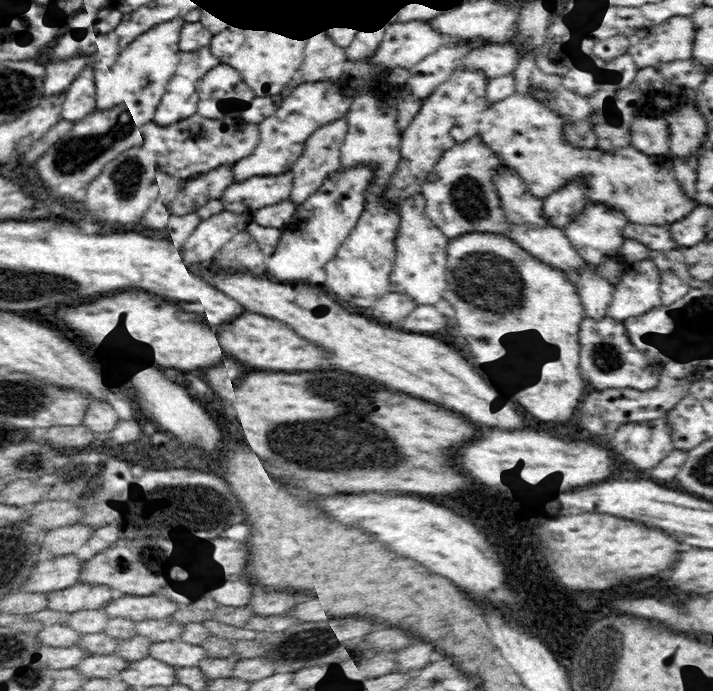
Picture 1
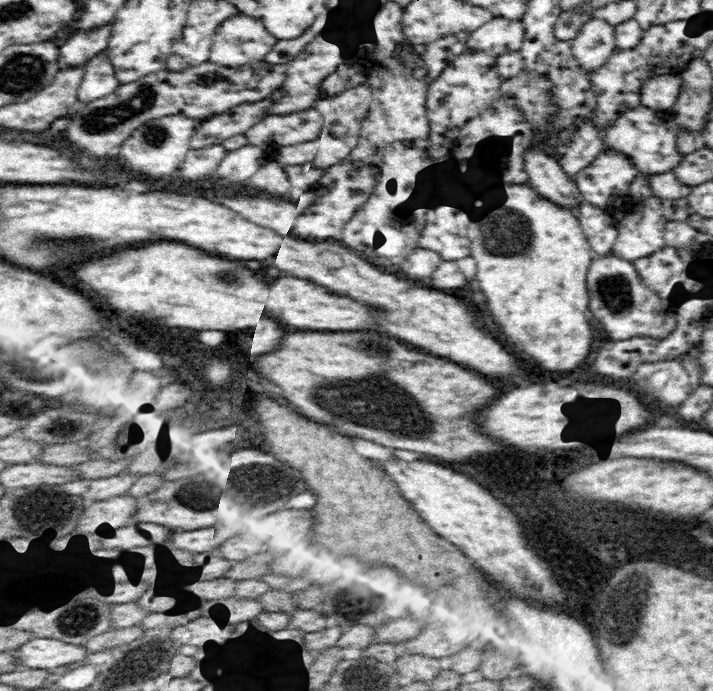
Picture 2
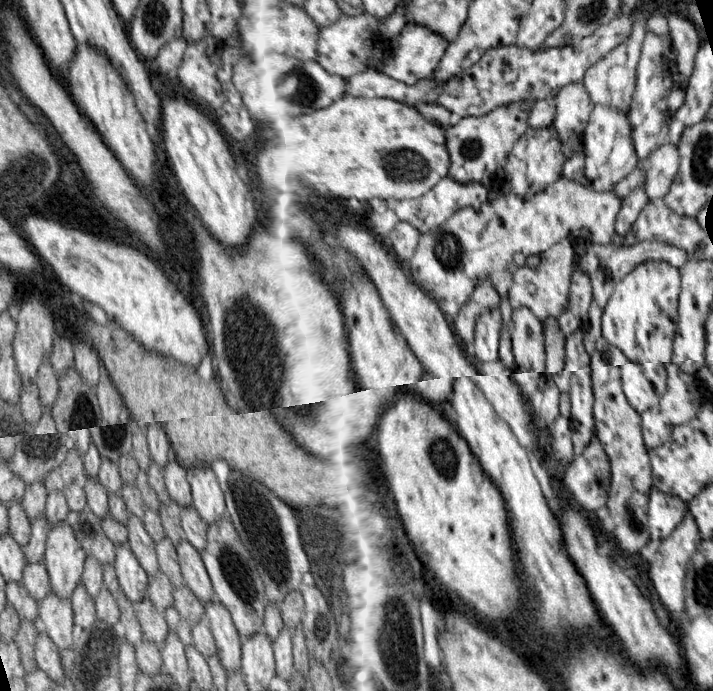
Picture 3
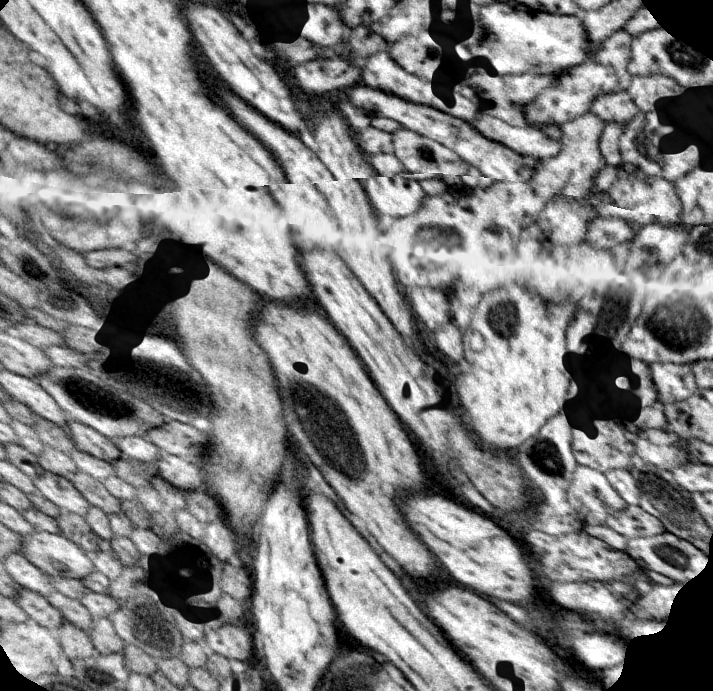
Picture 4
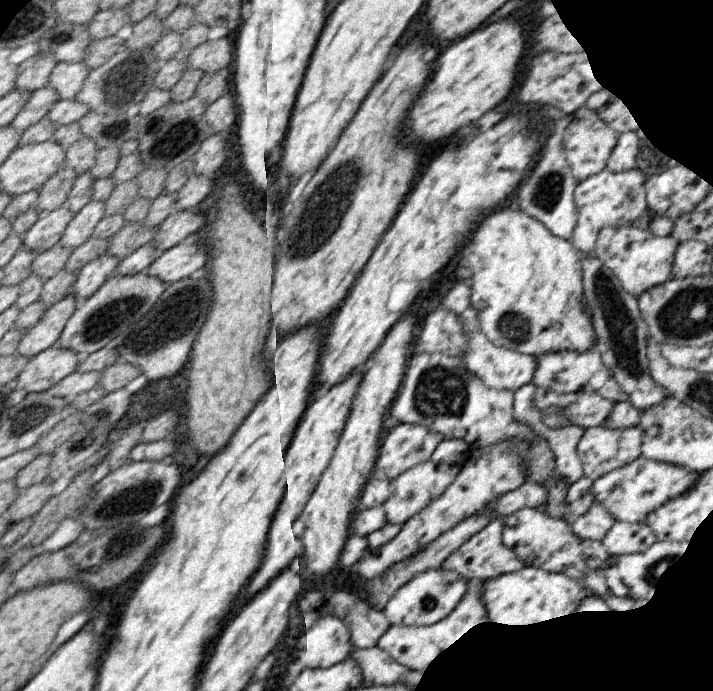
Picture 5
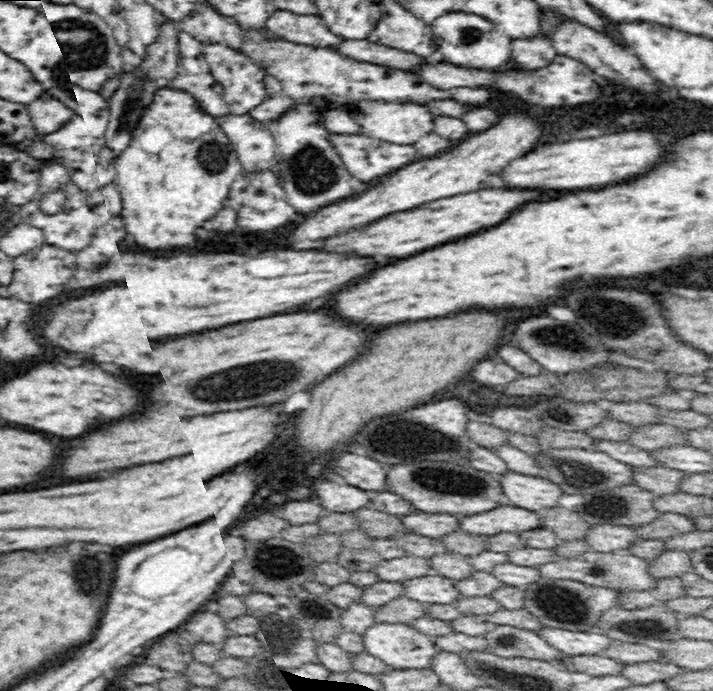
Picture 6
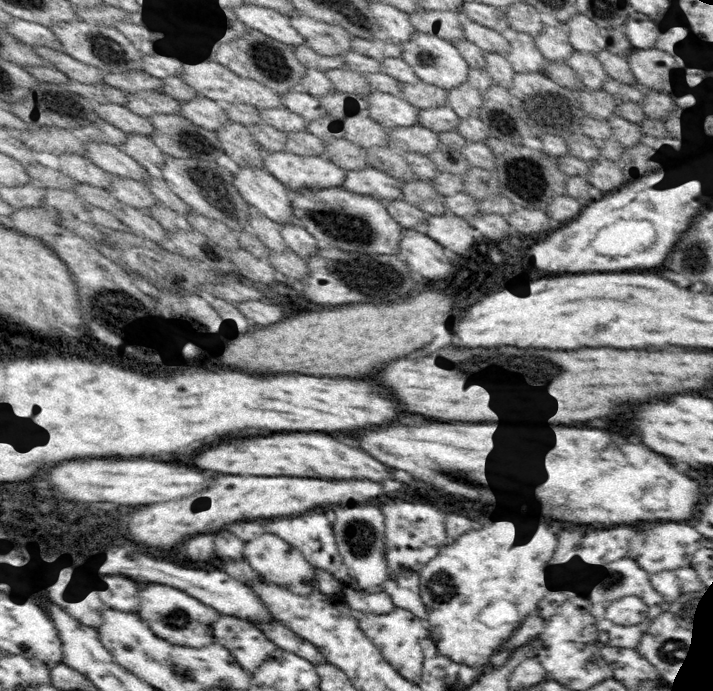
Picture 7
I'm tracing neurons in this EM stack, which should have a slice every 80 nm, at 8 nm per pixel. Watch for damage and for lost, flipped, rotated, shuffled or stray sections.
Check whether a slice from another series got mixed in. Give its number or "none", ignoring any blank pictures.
none

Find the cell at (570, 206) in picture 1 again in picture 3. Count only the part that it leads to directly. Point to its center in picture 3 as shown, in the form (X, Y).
(493, 17)

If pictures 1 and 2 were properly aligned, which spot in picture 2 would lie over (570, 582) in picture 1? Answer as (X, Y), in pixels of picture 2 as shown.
(588, 537)

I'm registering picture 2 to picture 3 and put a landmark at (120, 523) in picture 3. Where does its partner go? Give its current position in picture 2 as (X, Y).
(270, 621)

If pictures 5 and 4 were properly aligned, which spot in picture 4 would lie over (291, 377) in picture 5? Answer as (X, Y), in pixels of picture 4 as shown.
(289, 274)

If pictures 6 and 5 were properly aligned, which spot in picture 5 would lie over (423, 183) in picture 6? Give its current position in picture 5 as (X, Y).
(354, 464)

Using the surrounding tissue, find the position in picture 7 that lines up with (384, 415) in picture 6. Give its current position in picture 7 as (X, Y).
(369, 299)

